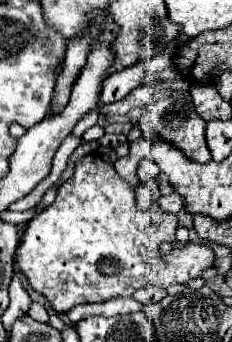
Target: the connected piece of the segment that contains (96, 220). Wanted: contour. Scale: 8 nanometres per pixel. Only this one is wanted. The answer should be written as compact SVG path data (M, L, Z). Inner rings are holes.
M90 153L76 161L74 175L58 189L56 201L28 223L24 239L16 251L16 263L28 277L30 285L52 303L56 313L62 315L82 303L102 303L114 297L128 297L140 287L158 285L166 289L174 283L188 283L190 279L200 277L208 267L214 267L214 251L206 243L178 241L176 227L178 215L166 213L158 205L138 211L136 189L116 173L112 163L106 163L98 153ZM162 243L172 243L174 249L162 253Z

